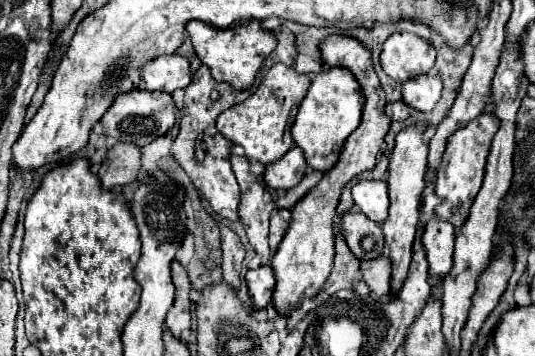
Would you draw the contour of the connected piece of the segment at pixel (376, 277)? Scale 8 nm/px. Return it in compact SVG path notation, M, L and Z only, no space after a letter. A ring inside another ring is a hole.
M384 255L376 261L360 261L360 273L372 293L380 297L390 295L390 263Z

